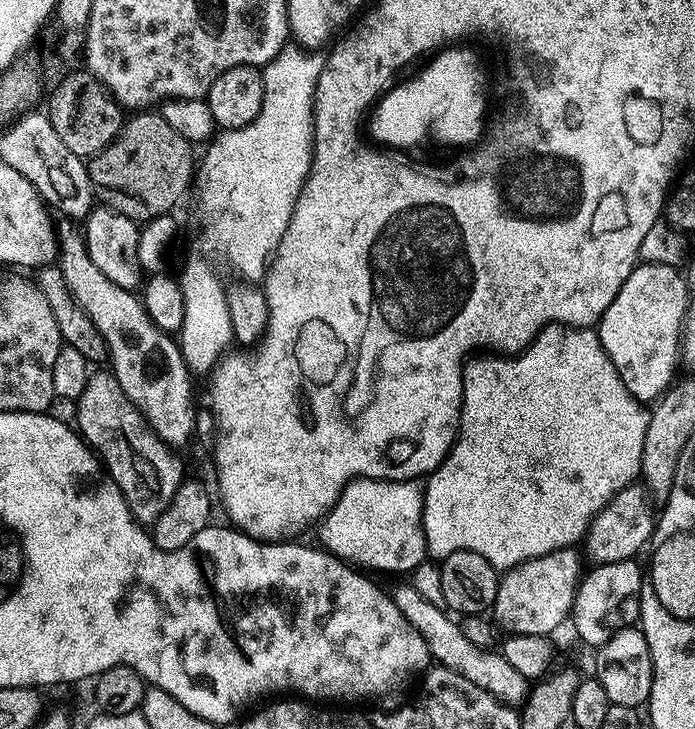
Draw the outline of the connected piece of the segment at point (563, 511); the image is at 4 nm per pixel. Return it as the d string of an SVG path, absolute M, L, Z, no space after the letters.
M547 324L541 327L540 333L535 337L531 344L517 358L499 358L496 356L487 356L488 358L469 359L462 368L462 389L461 389L461 408L460 408L460 426L456 434L456 441L452 443L452 449L448 451L448 456L436 468L435 472L427 477L424 493L424 537L428 543L428 556L432 558L443 558L454 554L458 550L474 550L474 554L482 554L482 558L486 558L486 562L490 562L498 570L507 570L513 568L515 564L521 564L523 560L533 560L539 556L545 556L551 552L558 552L561 548L572 548L576 543L583 541L584 533L588 531L590 522L596 517L601 510L608 505L612 498L621 492L623 488L629 487L640 476L640 463L642 462L642 446L643 438L646 436L646 428L648 424L649 413L644 408L645 405L639 400L635 400L630 394L630 390L626 390L626 386L622 382L622 378L618 374L618 370L614 366L614 362L610 362L610 358L606 354L606 350L602 346L599 333L591 327L580 326L567 328L564 324Z

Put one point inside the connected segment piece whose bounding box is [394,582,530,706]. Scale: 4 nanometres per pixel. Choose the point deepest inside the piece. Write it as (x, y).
(448, 647)

